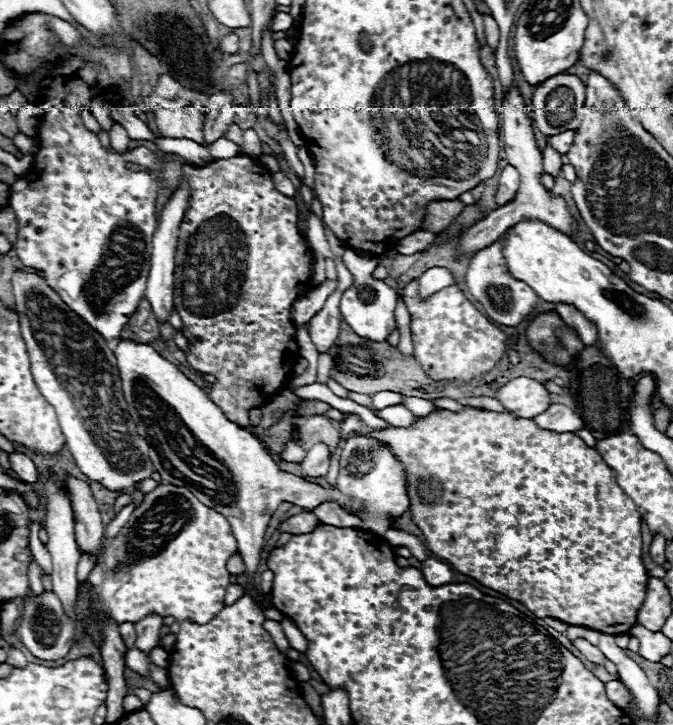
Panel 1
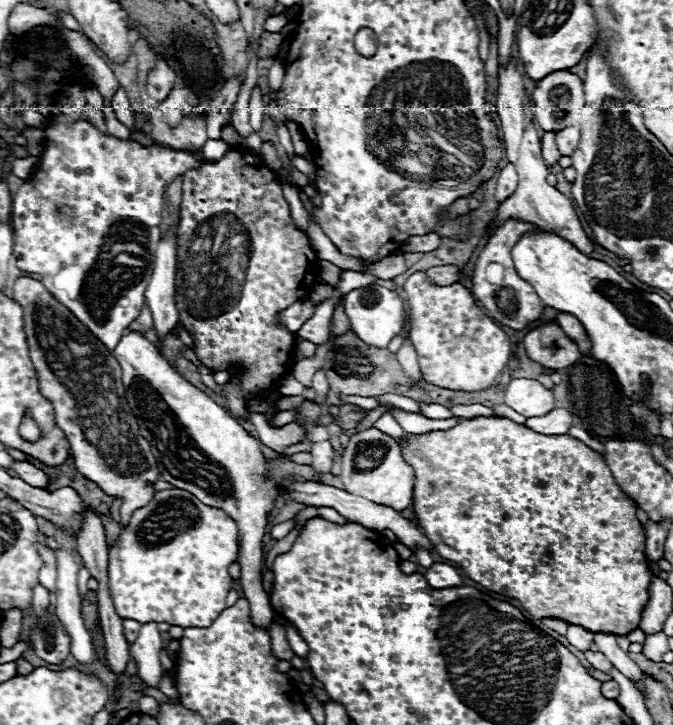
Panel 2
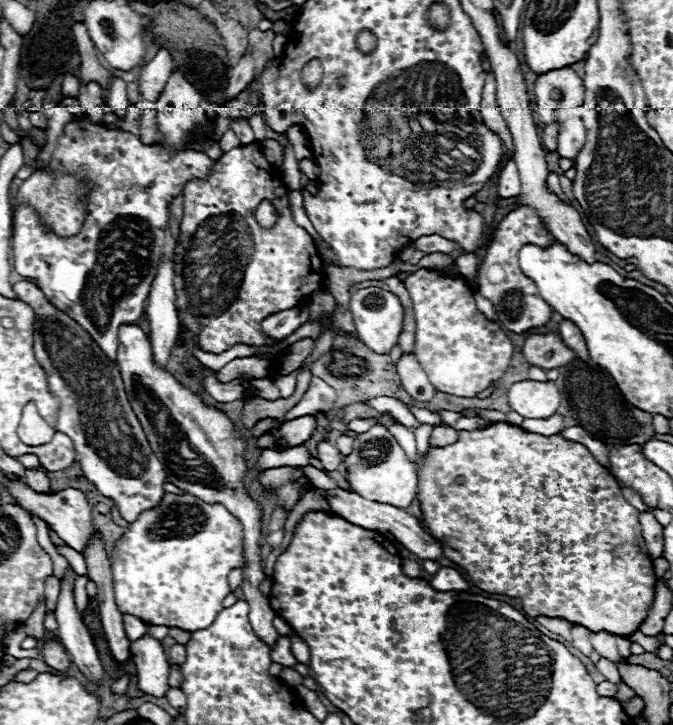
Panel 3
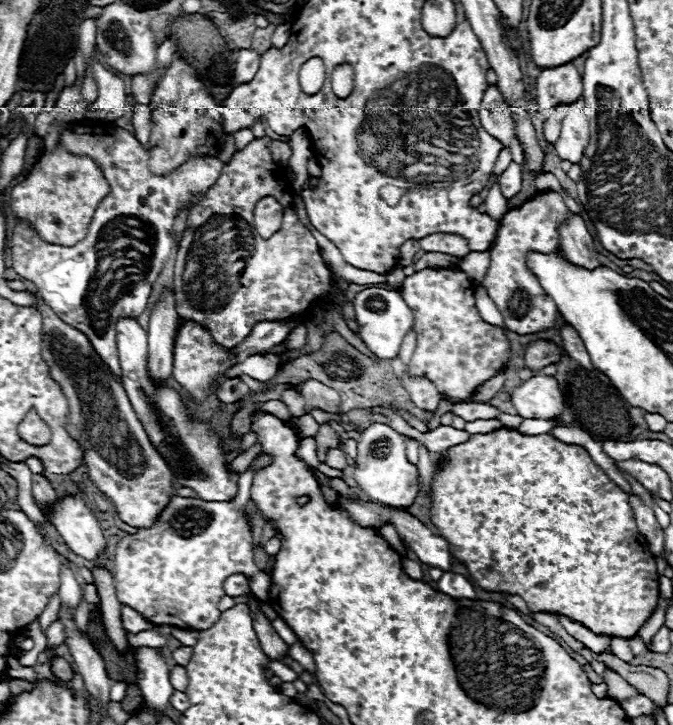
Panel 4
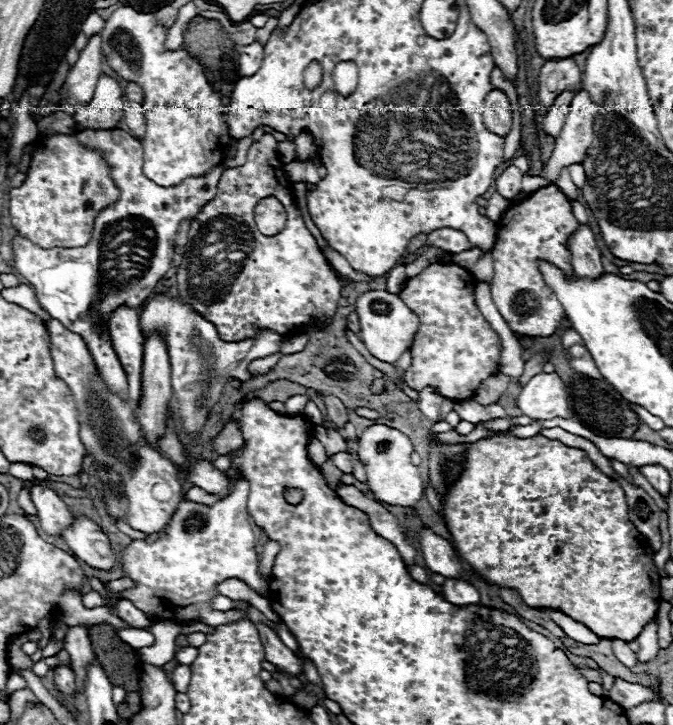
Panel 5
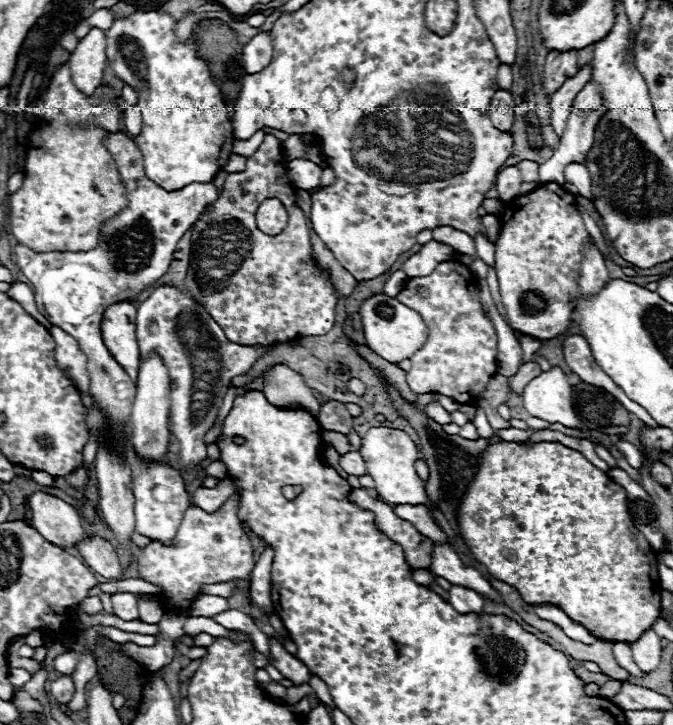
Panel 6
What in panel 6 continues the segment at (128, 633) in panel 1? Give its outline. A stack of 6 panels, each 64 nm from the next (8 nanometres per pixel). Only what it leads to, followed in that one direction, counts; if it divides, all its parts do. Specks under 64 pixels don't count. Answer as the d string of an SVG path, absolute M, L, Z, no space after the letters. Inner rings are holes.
M112 594L112 606L114 614L122 620L138 620L138 604L134 594Z

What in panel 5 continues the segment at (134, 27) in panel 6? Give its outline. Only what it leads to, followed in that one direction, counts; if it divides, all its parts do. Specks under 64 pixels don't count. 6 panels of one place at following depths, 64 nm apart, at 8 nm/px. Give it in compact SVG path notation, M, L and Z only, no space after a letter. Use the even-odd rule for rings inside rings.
M122 6L114 10L108 18L104 28L100 30L102 38L102 52L106 56L108 66L118 72L124 80L136 82L144 90L144 114L146 114L146 138L142 140L144 146L144 174L160 186L172 186L182 182L186 176L202 176L214 164L222 164L222 156L230 146L230 134L223 114L220 97L208 84L202 66L186 52L174 50L164 52L166 28L156 24L152 14L136 12L130 6Z

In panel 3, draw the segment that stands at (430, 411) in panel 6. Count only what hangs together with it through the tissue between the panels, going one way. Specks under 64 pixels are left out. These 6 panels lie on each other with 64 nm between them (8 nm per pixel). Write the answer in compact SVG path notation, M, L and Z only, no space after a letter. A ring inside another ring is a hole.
M414 352L410 354L402 354L400 360L398 360L398 374L402 378L402 384L404 384L404 390L408 394L412 394L416 400L430 400L434 396L434 386L428 382L426 374L422 372Z

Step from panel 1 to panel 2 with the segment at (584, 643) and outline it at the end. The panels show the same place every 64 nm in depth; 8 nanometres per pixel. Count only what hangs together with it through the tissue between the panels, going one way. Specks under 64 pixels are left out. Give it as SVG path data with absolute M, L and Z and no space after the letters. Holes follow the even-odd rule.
M584 650L584 656L586 656L586 660L588 660L588 662L590 662L594 668L598 668L598 670L602 670L602 672L610 674L610 668L612 668L612 664L606 660L606 656L604 656L602 652Z

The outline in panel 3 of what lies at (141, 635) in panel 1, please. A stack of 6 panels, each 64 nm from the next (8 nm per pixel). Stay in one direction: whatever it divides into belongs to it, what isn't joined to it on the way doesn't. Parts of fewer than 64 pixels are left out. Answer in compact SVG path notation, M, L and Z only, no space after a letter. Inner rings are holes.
M142 636L130 644L130 658L136 664L138 686L146 694L164 696L168 686L170 664L166 660L162 644L152 636Z

